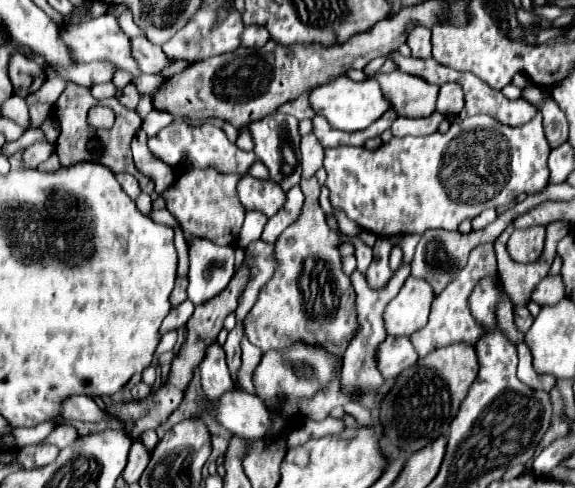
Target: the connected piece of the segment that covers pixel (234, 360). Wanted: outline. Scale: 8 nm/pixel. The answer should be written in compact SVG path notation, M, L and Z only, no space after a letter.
M239 323L239 325L229 333L229 337L227 337L225 345L223 345L225 355L227 355L229 373L231 373L231 379L233 379L233 383L235 383L237 389L241 389L239 383L237 383L237 369L241 367L241 347L239 347L241 337L243 337L243 323Z

